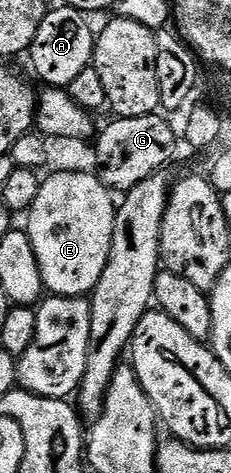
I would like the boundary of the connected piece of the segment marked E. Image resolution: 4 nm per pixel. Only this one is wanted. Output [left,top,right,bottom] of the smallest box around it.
[25,172,117,297]

